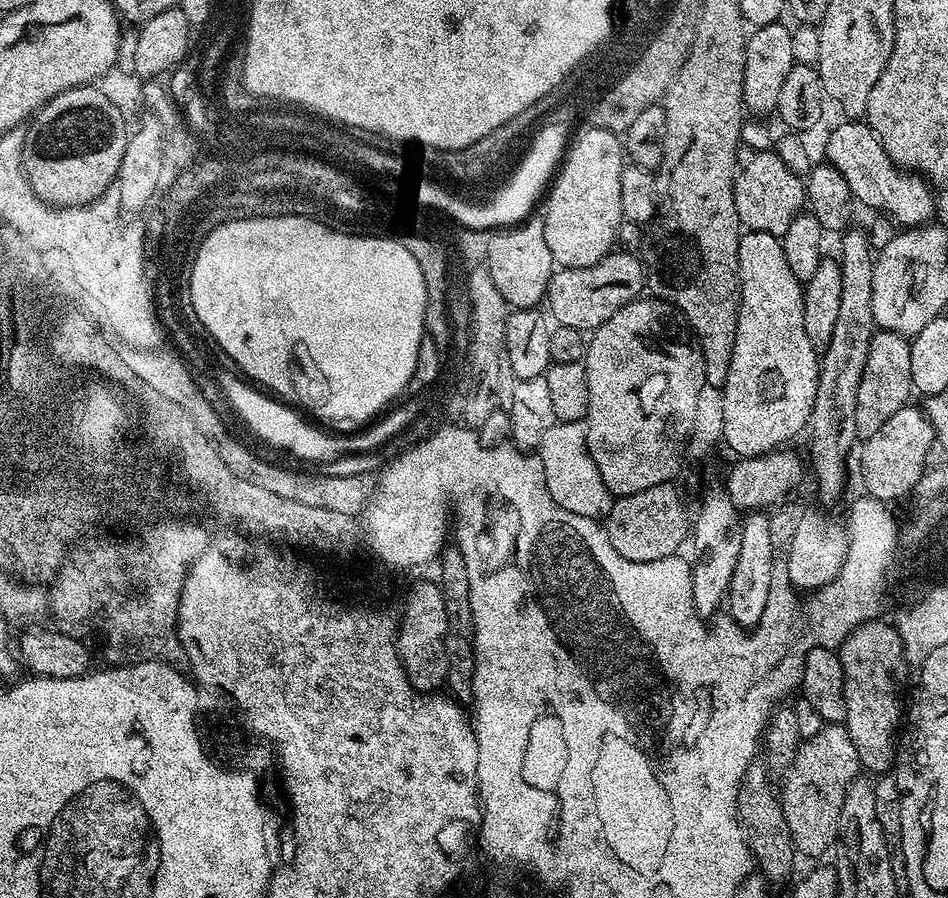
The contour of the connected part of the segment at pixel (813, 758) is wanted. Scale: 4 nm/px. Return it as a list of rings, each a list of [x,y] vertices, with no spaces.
[[[825,723],[814,738],[800,741],[794,762],[782,777],[778,795],[793,846],[801,857],[820,856],[836,844],[842,798],[846,798],[850,782],[861,772],[858,750],[854,750],[854,742],[850,742],[850,734],[843,723]]]

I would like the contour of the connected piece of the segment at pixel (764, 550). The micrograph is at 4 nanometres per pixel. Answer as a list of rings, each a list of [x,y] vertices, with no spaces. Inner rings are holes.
[[[752,510],[743,517],[740,533],[742,546],[738,550],[738,566],[734,566],[734,578],[730,578],[730,586],[726,597],[726,612],[732,623],[739,628],[753,629],[762,618],[762,610],[766,610],[766,598],[770,598],[770,582],[772,571],[778,566],[777,549],[770,542],[770,522],[763,511]]]

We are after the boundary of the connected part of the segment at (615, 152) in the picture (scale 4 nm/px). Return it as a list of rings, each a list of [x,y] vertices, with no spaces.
[[[585,127],[583,131],[580,137],[576,136],[571,141],[567,149],[554,177],[554,183],[546,196],[548,210],[542,214],[543,237],[546,238],[546,246],[550,249],[553,263],[563,268],[590,266],[608,255],[617,241],[617,231],[624,221],[620,203],[622,202],[622,174],[626,167],[626,153],[622,147],[621,137],[604,129]]]

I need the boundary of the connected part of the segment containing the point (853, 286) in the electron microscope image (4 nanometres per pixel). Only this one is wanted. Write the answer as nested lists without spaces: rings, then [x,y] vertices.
[[[853,227],[843,233],[840,244],[840,269],[842,270],[842,303],[838,319],[834,322],[834,335],[830,346],[822,350],[818,394],[814,394],[814,406],[806,429],[810,472],[816,475],[816,484],[826,499],[832,500],[844,488],[844,467],[848,464],[848,451],[856,434],[856,406],[858,382],[862,382],[862,370],[870,352],[870,338],[874,331],[871,314],[871,274],[874,247],[867,231]]]

